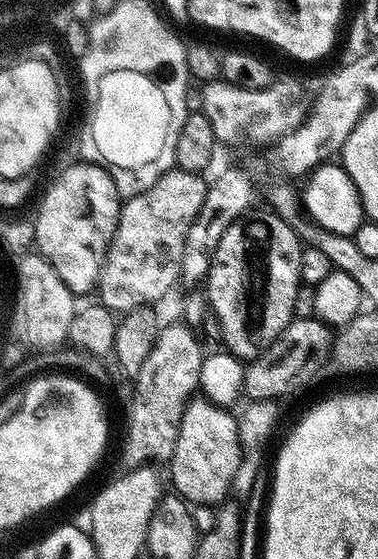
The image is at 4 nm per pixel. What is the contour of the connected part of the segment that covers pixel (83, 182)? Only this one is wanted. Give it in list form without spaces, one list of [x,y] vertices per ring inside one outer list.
[[[95,163],[67,165],[57,175],[56,183],[44,193],[39,212],[33,216],[38,254],[57,269],[57,277],[65,281],[76,297],[96,290],[121,206],[121,196],[110,170]]]

